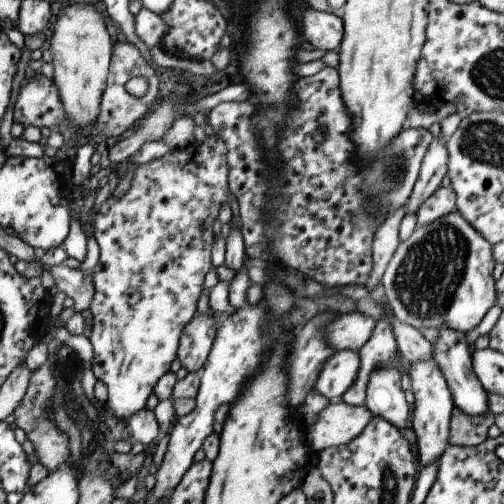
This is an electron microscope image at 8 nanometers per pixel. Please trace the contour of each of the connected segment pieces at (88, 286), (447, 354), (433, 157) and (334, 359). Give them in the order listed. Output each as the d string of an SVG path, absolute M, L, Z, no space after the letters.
M71 263L45 267L43 270L49 270L51 278L54 280L53 291L63 292L73 300L73 312L80 313L89 308L94 293L92 283L92 271L77 271L72 268Z
M439 327L437 330L438 335L432 344L431 357L446 380L454 406L468 415L480 415L485 411L489 411L486 405L487 392L483 390L472 371L471 357L469 351L467 351L466 334L449 327Z
M443 138L443 142L432 139L431 144L427 147L420 162L417 180L404 204L404 214L415 213L419 206L429 198L429 195L440 187L441 180L446 173L448 159L445 142L446 138Z
M347 349L335 351L325 362L313 389L328 399L341 396L356 379L358 362L359 357L356 352Z

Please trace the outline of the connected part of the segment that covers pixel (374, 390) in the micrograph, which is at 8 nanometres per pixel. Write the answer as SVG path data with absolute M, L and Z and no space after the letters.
M393 366L379 367L367 379L364 405L375 417L382 417L398 429L409 422L409 406L403 397L400 372Z

